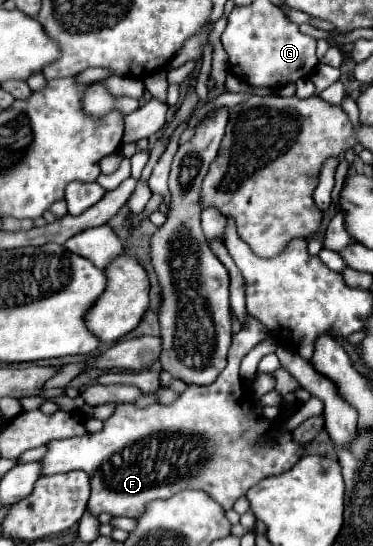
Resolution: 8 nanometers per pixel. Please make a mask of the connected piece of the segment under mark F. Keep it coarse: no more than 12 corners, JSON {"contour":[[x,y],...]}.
{"contour":[[233,335],[211,385],[117,405],[49,443],[43,475],[81,469],[89,511],[139,517],[185,489],[223,509],[305,445],[255,415]]}

